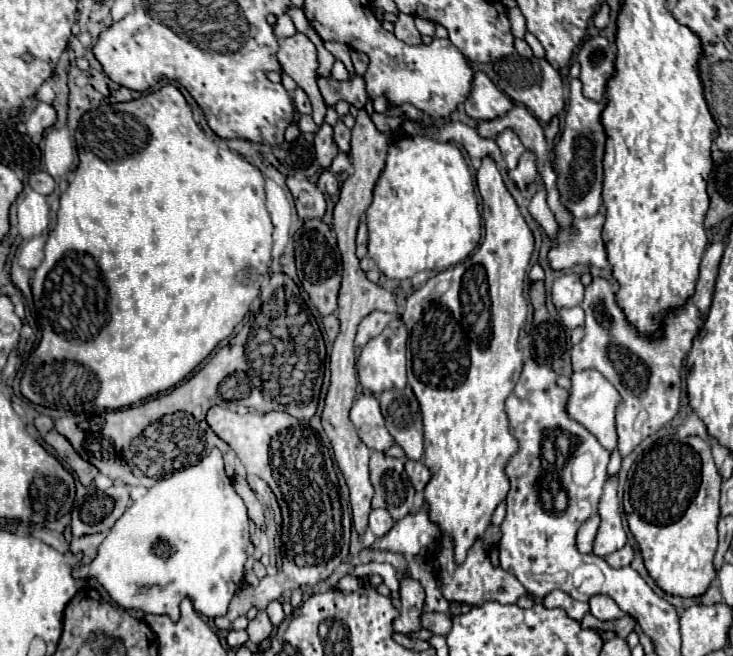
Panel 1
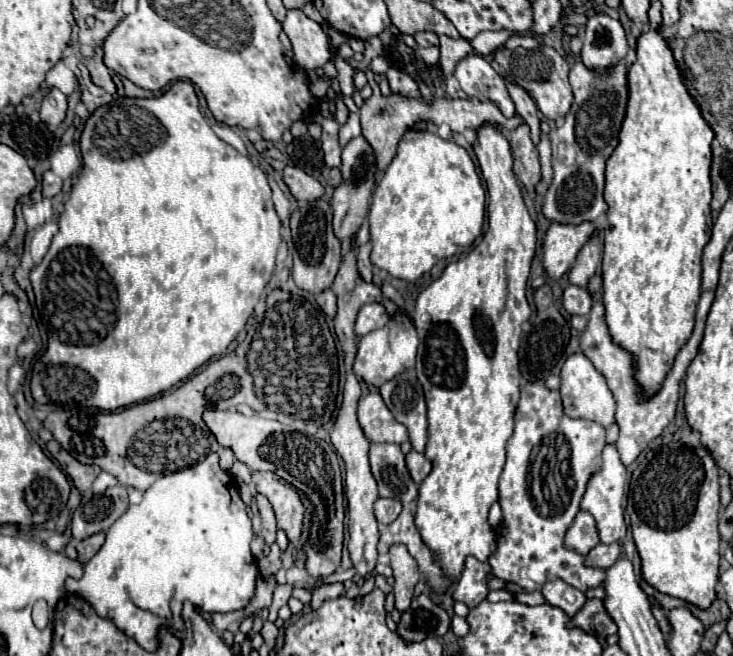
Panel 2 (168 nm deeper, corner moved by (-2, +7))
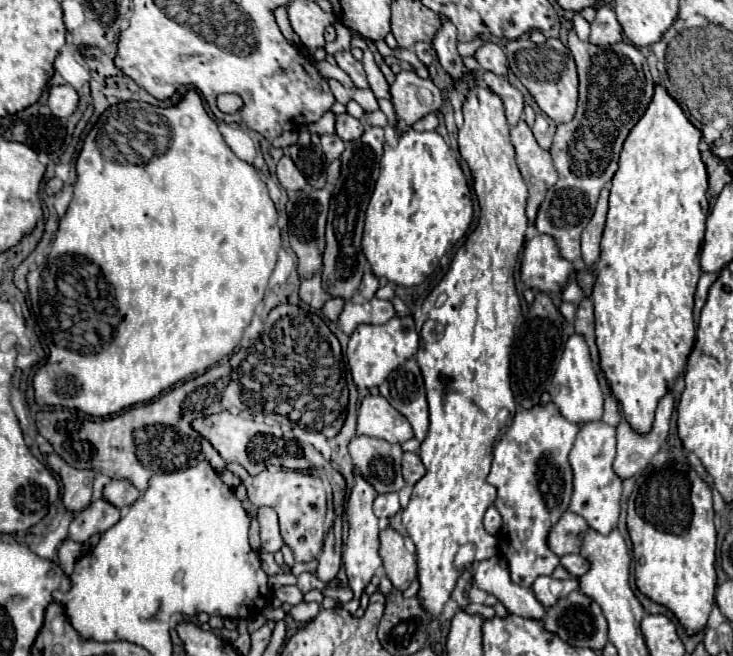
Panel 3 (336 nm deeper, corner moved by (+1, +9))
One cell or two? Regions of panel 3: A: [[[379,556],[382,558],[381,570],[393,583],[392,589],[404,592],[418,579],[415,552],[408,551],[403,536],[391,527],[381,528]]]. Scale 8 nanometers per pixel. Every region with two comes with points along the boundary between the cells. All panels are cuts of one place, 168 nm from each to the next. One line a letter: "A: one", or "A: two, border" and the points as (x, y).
A: one

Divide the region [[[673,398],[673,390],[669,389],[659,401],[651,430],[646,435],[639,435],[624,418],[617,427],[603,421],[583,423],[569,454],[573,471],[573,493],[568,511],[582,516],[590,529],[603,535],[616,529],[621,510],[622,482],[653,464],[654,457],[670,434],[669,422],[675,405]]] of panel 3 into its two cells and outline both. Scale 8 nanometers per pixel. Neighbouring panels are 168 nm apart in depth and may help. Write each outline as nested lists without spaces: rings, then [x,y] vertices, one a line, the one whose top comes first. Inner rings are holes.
[[[669,389],[667,393],[663,395],[661,401],[659,401],[656,408],[653,424],[650,432],[646,432],[646,435],[639,435],[637,431],[631,428],[626,422],[626,419],[622,418],[620,424],[616,427],[616,457],[613,462],[613,470],[619,479],[626,480],[626,478],[635,477],[646,469],[646,467],[653,464],[653,459],[660,451],[662,445],[664,445],[666,438],[670,434],[669,422],[671,421],[671,414],[673,413],[675,401],[673,399],[673,390]]]
[[[603,421],[583,423],[569,454],[573,471],[573,493],[568,511],[582,516],[590,529],[603,535],[616,529],[621,510],[623,481],[613,470],[615,457],[616,427]]]

